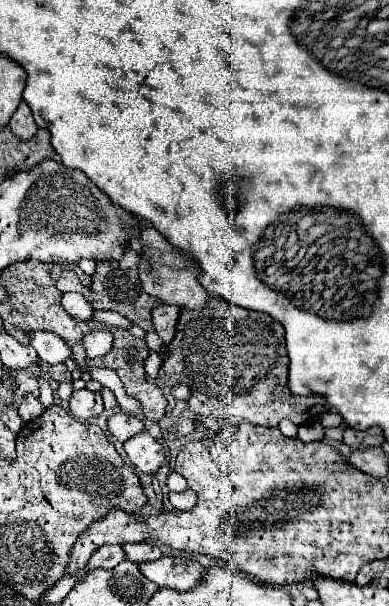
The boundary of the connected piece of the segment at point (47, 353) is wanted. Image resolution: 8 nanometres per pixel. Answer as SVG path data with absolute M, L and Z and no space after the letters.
M32 331L32 333L28 333L28 337L30 337L30 345L36 349L38 357L50 365L64 363L70 357L70 349L66 349L66 343L50 331Z

